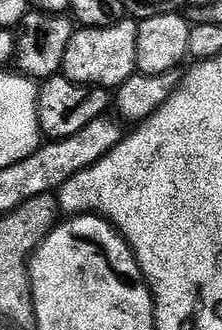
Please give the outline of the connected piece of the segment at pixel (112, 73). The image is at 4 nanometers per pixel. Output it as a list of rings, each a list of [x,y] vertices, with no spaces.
[[[125,18],[111,28],[85,28],[73,31],[64,55],[63,75],[76,84],[115,90],[136,72],[137,21]]]

